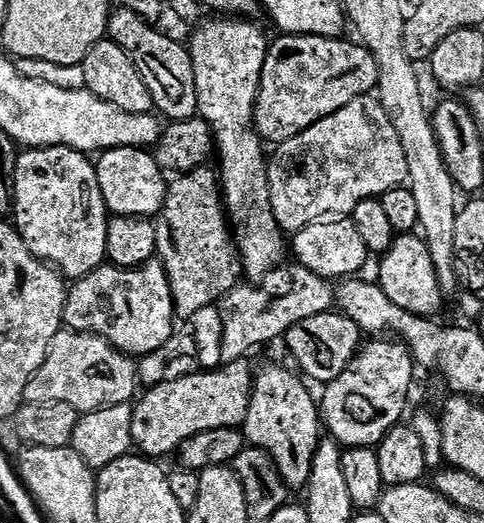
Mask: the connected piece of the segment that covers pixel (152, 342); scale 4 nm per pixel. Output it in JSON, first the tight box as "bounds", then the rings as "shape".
{"bounds":[64,259,176,359],"shape":[[[153,259],[136,269],[119,269],[111,263],[103,263],[99,269],[93,269],[87,277],[79,277],[69,286],[66,295],[66,316],[64,325],[79,333],[95,333],[104,338],[113,349],[134,359],[146,357],[169,341],[176,332],[176,314],[172,287],[168,283],[166,269],[161,261]]]}

